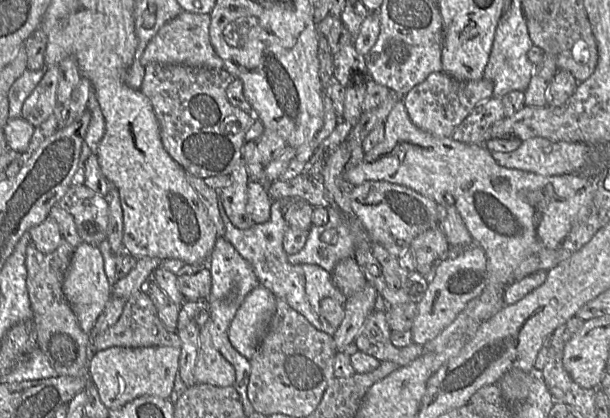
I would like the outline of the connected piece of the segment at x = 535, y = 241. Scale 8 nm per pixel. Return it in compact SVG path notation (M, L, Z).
M399 100L384 121L384 140L365 153L359 164L345 174L353 186L371 181L387 181L409 187L434 200L439 206L453 205L472 237L473 244L483 249L488 260L487 283L482 293L471 300L465 314L472 319L488 321L503 306L503 293L512 281L515 269L527 258L544 250L559 247L573 228L588 216L594 197L592 179L586 174L539 176L499 165L485 145L471 145L438 137L416 127Z

